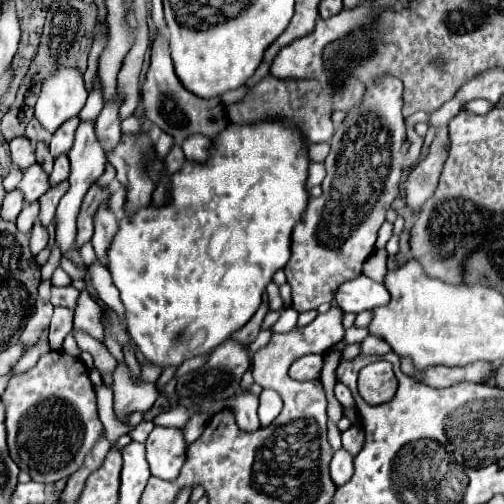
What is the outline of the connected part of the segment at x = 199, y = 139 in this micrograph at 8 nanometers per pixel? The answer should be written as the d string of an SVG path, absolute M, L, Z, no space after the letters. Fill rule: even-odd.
M200 133L188 135L188 137L182 141L182 149L184 149L186 159L194 159L194 161L204 163L204 161L206 161L206 157L208 157L210 139L208 139L208 137L204 137L204 135L200 135Z

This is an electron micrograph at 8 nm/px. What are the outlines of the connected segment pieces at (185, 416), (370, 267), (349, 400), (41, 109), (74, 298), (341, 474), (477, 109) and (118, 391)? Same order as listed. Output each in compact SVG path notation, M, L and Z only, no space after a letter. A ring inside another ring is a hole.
M174 407L174 409L158 415L154 419L154 423L160 425L160 427L184 427L184 423L190 419L190 415L192 415L190 409L186 409L186 407Z
M386 249L374 251L374 253L368 257L368 261L364 263L364 275L366 275L366 277L372 277L374 281L380 281L380 283L382 283L382 281L384 281L384 275L388 273L386 261L388 261Z
M337 382L334 387L334 394L343 408L355 407L351 391L344 384Z
M76 67L56 69L42 83L34 115L50 133L54 133L64 121L82 111L86 97L88 91L80 69Z
M72 285L68 287L52 287L52 305L62 305L62 307L68 307L68 309L76 309L78 305L78 295L80 291L74 289Z
M338 449L330 461L330 476L335 485L340 486L347 483L354 473L354 457L346 453L344 449ZM334 467L334 471L332 471Z
M474 99L474 101L468 101L462 109L470 111L470 113L488 113L492 109L492 103L484 101L484 99Z
M118 365L114 373L114 413L124 423L132 413L146 413L158 397L156 385L134 383L126 365Z

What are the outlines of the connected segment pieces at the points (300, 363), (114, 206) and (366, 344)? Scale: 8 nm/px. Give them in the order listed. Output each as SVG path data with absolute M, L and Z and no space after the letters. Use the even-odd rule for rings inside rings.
M304 355L290 367L290 377L296 381L320 379L322 363L324 363L322 355Z
M124 185L118 187L118 191L110 195L110 201L108 203L110 203L110 209L116 213L116 217L122 217L124 203L126 203L126 187Z
M369 334L364 341L361 342L361 353L365 355L376 354L378 356L382 356L389 351L391 351L390 346L384 340L374 335Z

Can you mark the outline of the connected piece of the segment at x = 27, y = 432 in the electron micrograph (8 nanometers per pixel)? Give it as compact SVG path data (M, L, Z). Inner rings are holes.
M50 351L38 359L38 363L26 373L14 375L2 393L6 403L6 431L8 431L8 449L14 463L26 471L32 481L54 483L58 479L70 477L84 461L84 455L94 447L100 433L104 431L98 411L96 411L96 393L88 377L86 365L64 351Z

